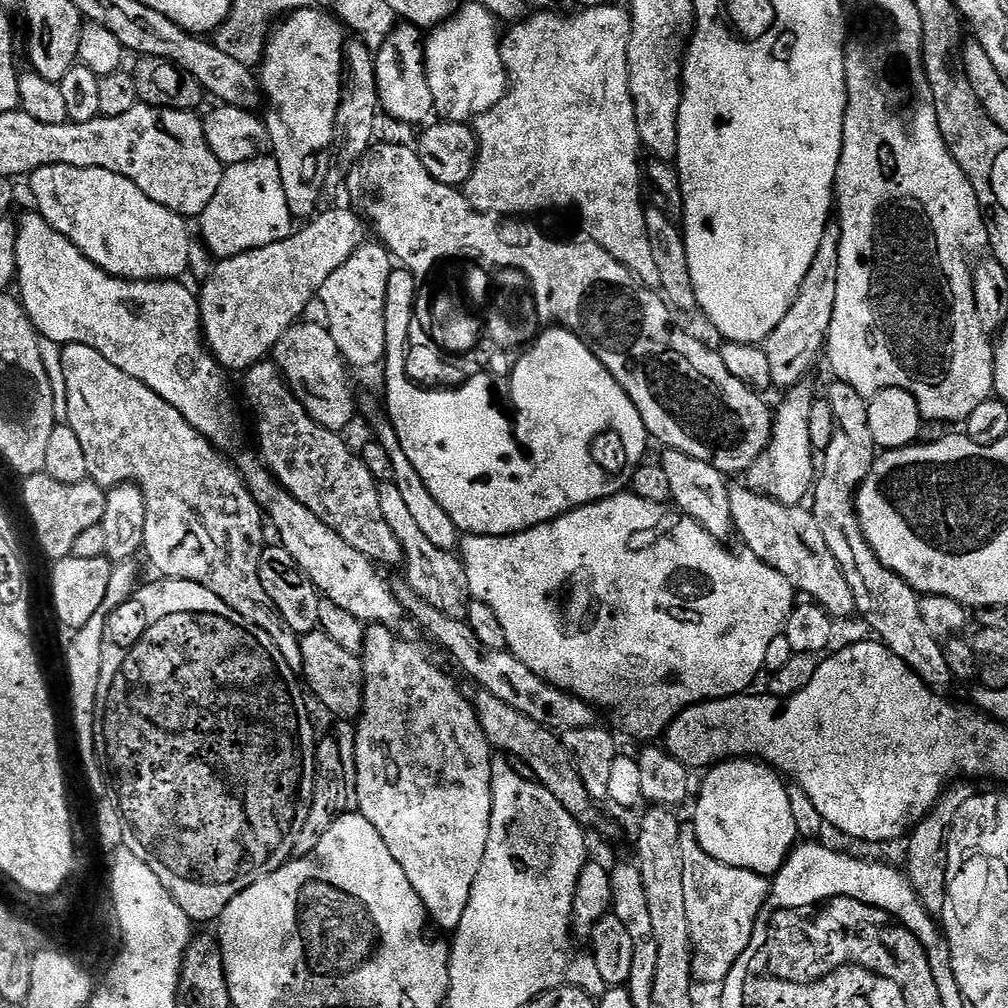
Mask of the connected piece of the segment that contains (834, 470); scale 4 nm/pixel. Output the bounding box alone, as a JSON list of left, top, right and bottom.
[810,382,954,690]

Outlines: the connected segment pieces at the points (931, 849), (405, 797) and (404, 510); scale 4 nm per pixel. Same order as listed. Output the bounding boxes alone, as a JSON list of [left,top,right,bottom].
[[906,782,974,918],[354,623,494,934],[378,482,472,619]]

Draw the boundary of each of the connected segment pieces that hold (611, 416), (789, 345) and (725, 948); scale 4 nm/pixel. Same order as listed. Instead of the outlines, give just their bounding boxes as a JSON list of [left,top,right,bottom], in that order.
[[386,326,650,536],[762,226,840,390],[682,827,770,985]]

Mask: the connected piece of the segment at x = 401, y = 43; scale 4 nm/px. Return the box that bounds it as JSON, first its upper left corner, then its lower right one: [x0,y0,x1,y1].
[376,22,434,125]

